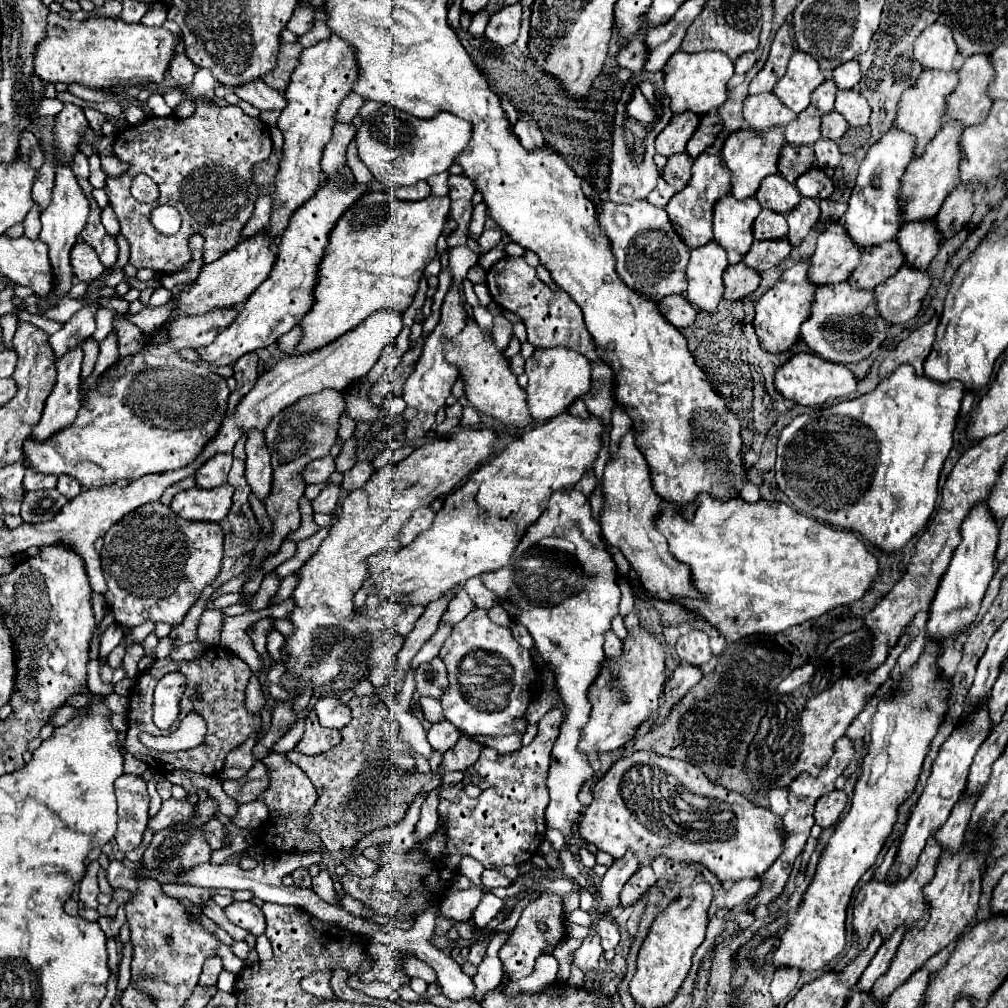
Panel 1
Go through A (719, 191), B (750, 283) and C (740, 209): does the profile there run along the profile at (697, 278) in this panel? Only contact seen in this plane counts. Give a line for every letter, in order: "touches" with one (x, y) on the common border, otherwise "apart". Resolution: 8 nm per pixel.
A: touches (702, 245)
B: touches (723, 282)
C: touches (723, 249)

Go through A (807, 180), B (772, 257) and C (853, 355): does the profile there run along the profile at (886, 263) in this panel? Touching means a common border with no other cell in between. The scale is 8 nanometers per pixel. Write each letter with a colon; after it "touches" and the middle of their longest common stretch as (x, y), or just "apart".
A: apart
B: apart
C: touches (857, 287)

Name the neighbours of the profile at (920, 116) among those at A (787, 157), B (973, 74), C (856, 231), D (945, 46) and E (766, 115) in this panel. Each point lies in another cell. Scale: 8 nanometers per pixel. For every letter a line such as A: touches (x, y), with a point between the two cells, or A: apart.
A: apart
B: touches (949, 94)
C: touches (907, 134)
D: touches (937, 70)
E: apart

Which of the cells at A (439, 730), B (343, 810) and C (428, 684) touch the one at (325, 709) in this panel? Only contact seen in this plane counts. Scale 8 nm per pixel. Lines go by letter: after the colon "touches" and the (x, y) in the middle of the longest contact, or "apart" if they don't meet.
A: apart
B: touches (350, 717)
C: apart

